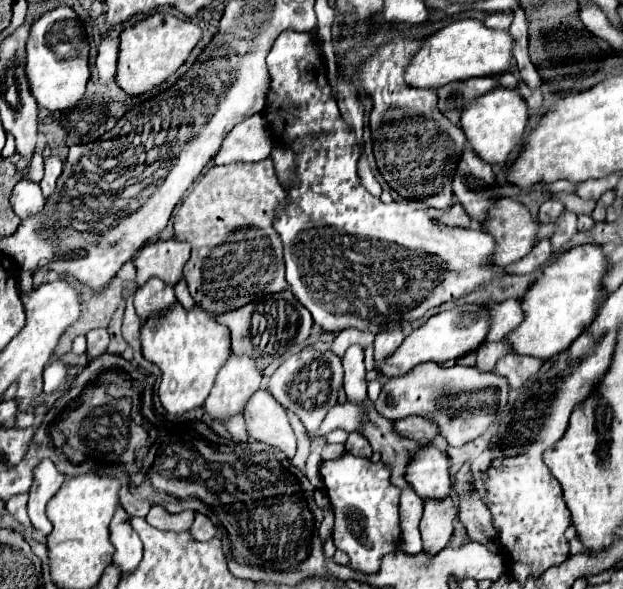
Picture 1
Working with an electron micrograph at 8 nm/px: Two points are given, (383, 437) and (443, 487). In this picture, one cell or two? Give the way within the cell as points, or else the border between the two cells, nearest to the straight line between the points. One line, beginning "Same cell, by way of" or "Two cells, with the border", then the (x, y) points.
Two cells, with the border (411, 487), (405, 478), (404, 471), (412, 460), (413, 454), (416, 454), (417, 450), (422, 448), (422, 445)

